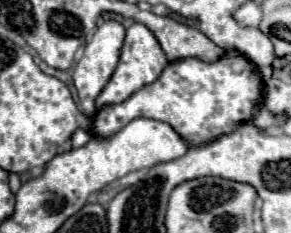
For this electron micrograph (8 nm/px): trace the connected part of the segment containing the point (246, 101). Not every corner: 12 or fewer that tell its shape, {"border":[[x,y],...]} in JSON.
{"border":[[226,51],[168,63],[152,85],[98,109],[92,135],[132,119],[202,147],[250,121],[258,67]]}

